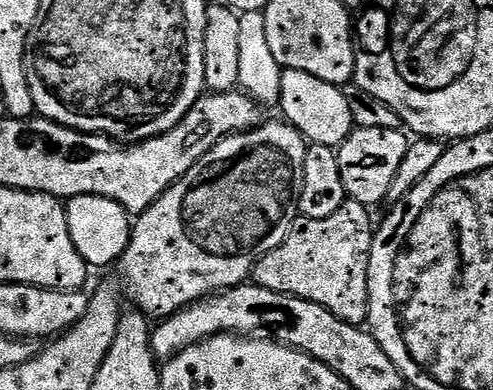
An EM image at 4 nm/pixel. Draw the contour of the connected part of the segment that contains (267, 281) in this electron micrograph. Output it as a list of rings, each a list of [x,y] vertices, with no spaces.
[[[347,200],[327,220],[298,217],[283,244],[255,264],[252,285],[314,302],[339,320],[364,327],[369,320],[369,257],[375,233],[375,218],[373,222],[369,214],[370,207]]]

